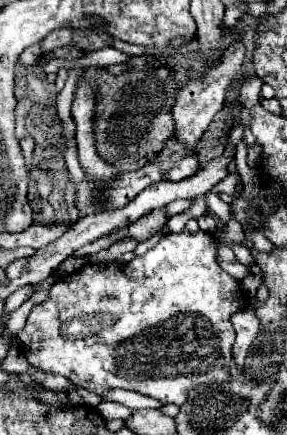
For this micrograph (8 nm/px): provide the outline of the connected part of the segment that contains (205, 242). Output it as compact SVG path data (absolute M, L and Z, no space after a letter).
M184 229L182 233L168 233L168 235L164 235L154 249L150 249L144 255L136 257L134 261L130 261L126 265L126 269L124 269L124 265L118 265L118 263L100 263L100 265L90 263L90 265L84 265L82 269L70 273L70 275L60 277L52 285L48 299L44 303L36 305L30 311L24 329L18 331L22 353L26 355L30 365L34 365L34 367L38 367L42 371L64 375L64 377L72 379L78 387L84 387L84 389L88 389L92 393L104 393L108 389L120 387L120 389L136 391L136 393L154 397L154 399L158 399L162 403L174 403L174 405L186 403L188 401L188 391L196 389L202 383L212 383L212 381L228 383L230 371L228 371L226 363L232 359L232 345L234 345L234 337L236 337L234 335L234 327L230 323L230 315L242 311L244 305L248 303L248 297L242 291L240 283L234 277L230 277L226 271L222 271L222 267L216 261L216 249L218 249L218 243L212 239L212 233L198 231L198 233L192 235L192 233L188 233Z

